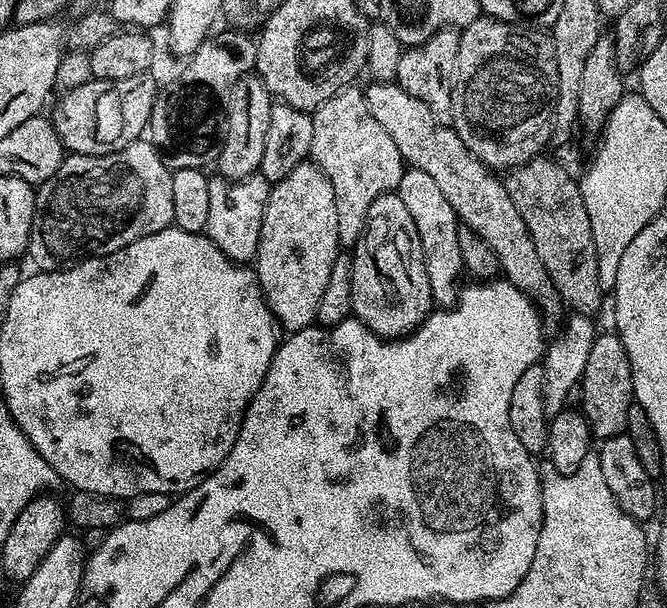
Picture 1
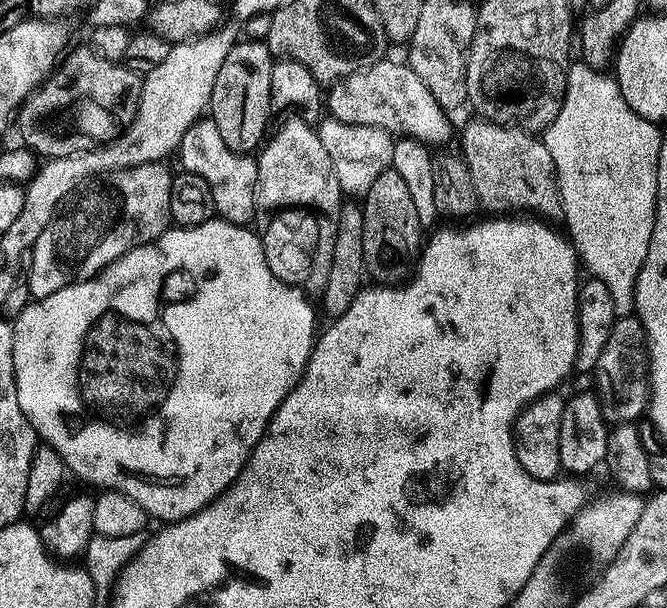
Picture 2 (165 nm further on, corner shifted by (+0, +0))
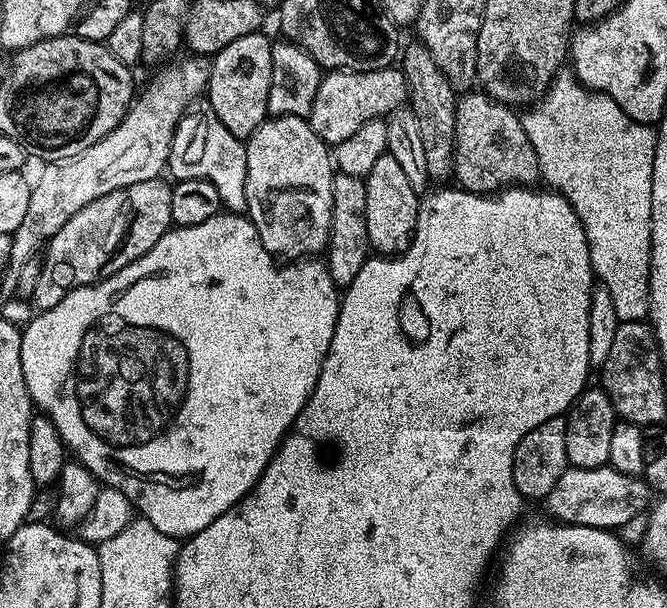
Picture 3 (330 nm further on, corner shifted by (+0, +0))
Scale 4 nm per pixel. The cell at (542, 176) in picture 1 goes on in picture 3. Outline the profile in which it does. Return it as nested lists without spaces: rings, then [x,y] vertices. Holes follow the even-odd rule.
[[[483,94],[464,96],[454,107],[454,180],[466,192],[495,194],[505,186],[532,186],[541,179],[541,157],[536,155],[534,146],[524,129],[523,119],[515,116],[513,109],[506,104],[498,104]]]

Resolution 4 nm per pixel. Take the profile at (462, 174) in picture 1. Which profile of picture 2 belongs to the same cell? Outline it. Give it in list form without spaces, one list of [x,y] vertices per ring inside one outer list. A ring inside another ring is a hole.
[[[391,58],[367,64],[365,68],[345,76],[342,83],[331,85],[326,92],[326,108],[332,111],[329,113],[333,120],[374,126],[386,130],[393,137],[417,140],[419,144],[444,144],[452,136],[449,113],[434,102],[434,94],[426,90],[422,78],[418,78],[407,63],[395,64]]]

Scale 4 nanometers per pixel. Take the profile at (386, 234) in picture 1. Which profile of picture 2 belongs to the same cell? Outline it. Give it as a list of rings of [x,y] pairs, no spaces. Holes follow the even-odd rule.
[[[391,166],[382,174],[378,174],[378,178],[374,178],[374,186],[370,186],[370,190],[362,197],[362,207],[362,250],[367,275],[371,279],[373,276],[376,279],[373,281],[384,286],[399,285],[413,271],[414,257],[418,252],[416,239],[422,231],[420,219],[414,210],[414,198],[410,198],[410,190],[402,179],[402,174],[395,172]]]

